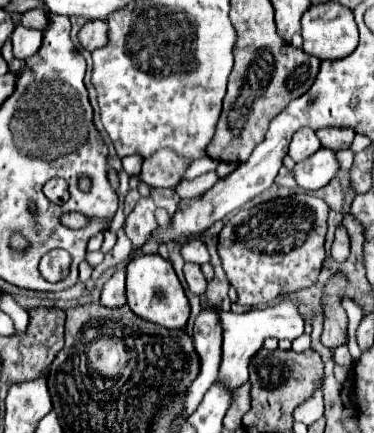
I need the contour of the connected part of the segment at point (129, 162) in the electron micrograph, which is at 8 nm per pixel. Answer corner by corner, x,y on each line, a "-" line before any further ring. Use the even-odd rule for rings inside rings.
137,154
126,156
121,159
122,166
127,174
130,176
138,175
141,171
143,158

